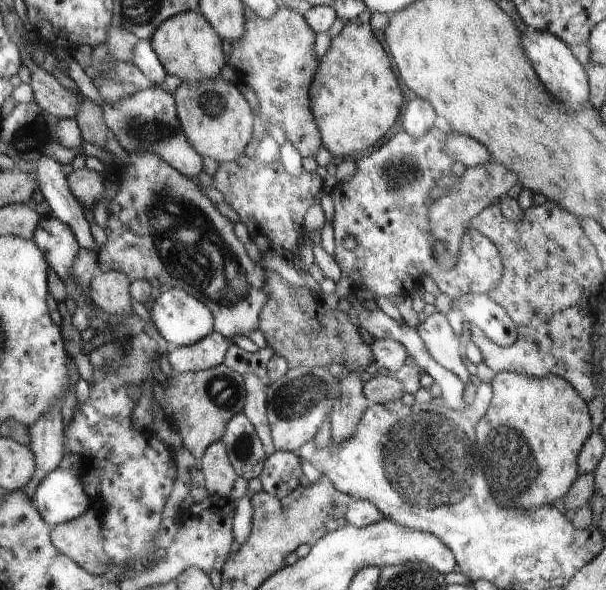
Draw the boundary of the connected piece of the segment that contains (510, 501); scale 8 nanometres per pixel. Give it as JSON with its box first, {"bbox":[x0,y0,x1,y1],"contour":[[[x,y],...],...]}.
{"bbox":[476,372,590,509],"contour":[[[498,372],[495,373],[491,385],[493,386],[493,399],[489,405],[488,411],[485,413],[484,419],[476,425],[476,433],[478,437],[478,451],[480,451],[480,459],[482,459],[482,467],[490,469],[488,473],[492,475],[490,485],[494,485],[493,493],[498,493],[498,501],[502,501],[502,505],[506,507],[520,507],[520,509],[541,508],[542,505],[552,505],[554,501],[562,499],[568,489],[572,487],[574,481],[578,477],[578,455],[588,437],[590,437],[590,415],[586,409],[585,398],[580,397],[577,390],[572,389],[569,381],[560,375],[550,375],[543,378],[528,377],[526,374],[514,372]]]}

